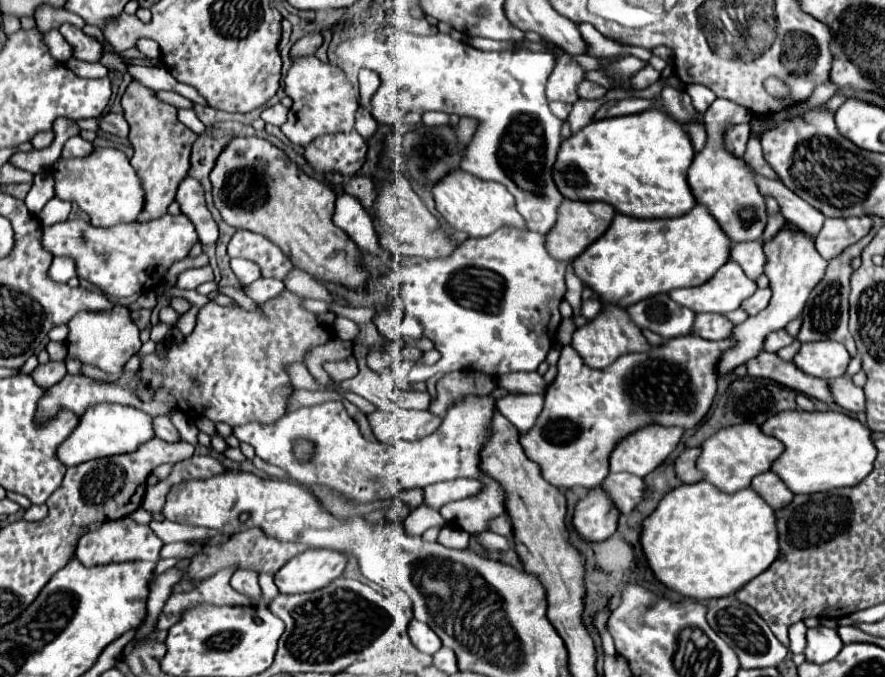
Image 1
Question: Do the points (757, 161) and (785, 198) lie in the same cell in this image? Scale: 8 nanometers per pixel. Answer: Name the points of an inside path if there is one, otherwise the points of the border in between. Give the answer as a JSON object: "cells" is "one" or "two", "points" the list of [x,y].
{"cells":"two","points":[[749,166],[753,167],[759,174],[762,174],[767,178],[780,180]]}

